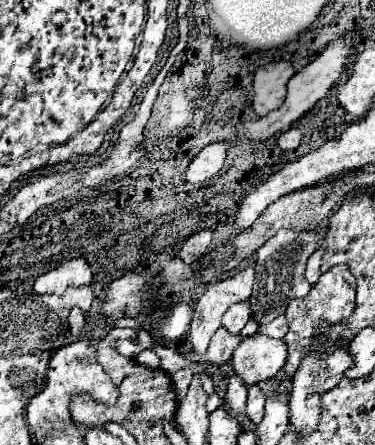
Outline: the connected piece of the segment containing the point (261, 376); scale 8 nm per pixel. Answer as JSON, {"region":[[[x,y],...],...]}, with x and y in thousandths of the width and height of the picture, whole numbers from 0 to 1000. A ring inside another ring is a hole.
{"region":[[[672,753],[645,762],[645,771],[619,793],[619,829],[656,861],[677,865],[725,852],[768,802],[763,771],[752,762],[725,762],[709,753]]]}

